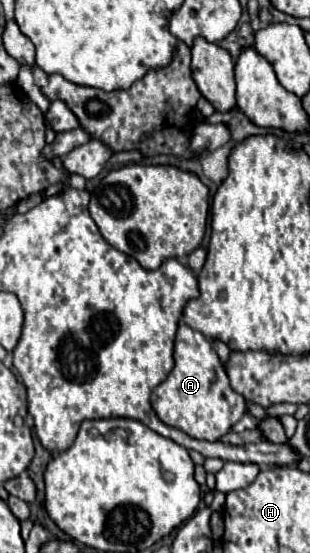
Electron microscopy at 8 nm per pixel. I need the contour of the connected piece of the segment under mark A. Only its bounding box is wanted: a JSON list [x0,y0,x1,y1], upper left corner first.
[152,324,246,442]

